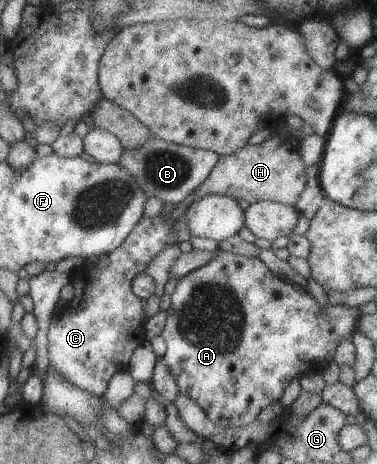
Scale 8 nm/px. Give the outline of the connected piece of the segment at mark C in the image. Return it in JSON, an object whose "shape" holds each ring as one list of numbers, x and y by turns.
{"shape":[[162,211,153,217,141,218,131,229,129,235,113,251,97,257,96,263,89,263,87,267,81,267,81,271,75,271,71,277,93,277,89,279,73,279,73,285,86,285,81,295,75,293,61,308,59,313,51,316,49,327,47,327,47,351,48,367,55,369,59,375,63,375,65,381,71,385,88,391,97,397,103,396,107,389,109,379,117,373,126,369,133,349,146,340,144,325,147,315,143,311,145,300,139,299,131,290,131,280,137,273,145,270,149,261,161,253,167,245,178,245,177,237,171,233,173,223,166,219,166,213]]}

